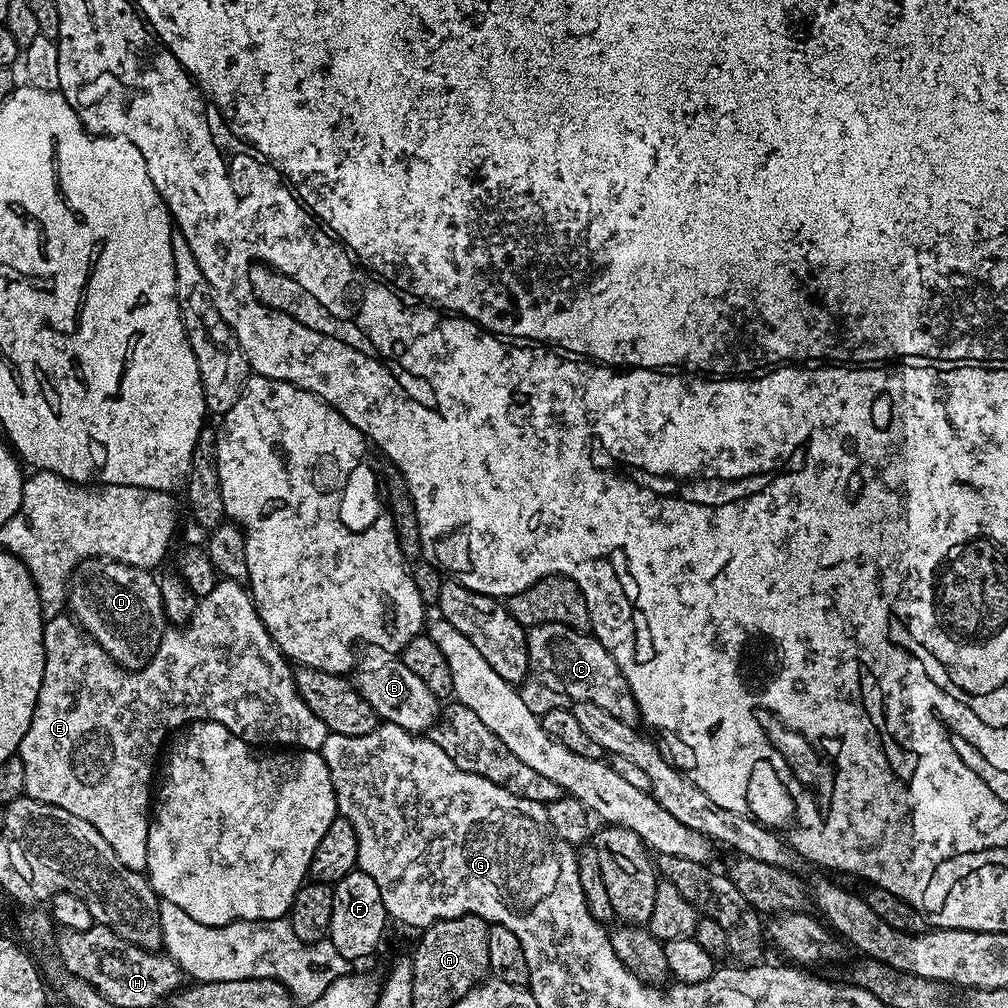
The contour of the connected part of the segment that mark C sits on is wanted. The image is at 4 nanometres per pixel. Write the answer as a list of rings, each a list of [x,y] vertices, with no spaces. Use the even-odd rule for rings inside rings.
[[[558,622],[538,624],[527,629],[527,633],[528,667],[539,674],[544,683],[566,694],[569,701],[592,702],[602,706],[603,710],[621,722],[635,725],[640,720],[640,711],[626,678],[618,670],[606,646],[602,646],[595,636]]]

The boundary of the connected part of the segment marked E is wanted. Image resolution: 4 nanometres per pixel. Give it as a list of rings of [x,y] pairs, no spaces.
[[[217,579],[214,590],[210,590],[210,594],[206,594],[197,603],[194,614],[188,619],[187,624],[165,627],[160,639],[160,648],[164,650],[155,652],[152,659],[143,668],[129,670],[114,663],[102,650],[102,646],[98,646],[96,641],[87,635],[84,629],[72,619],[71,615],[61,614],[45,620],[42,686],[38,690],[38,702],[34,706],[34,718],[22,738],[18,753],[20,761],[26,766],[24,795],[43,804],[58,806],[62,810],[74,814],[74,818],[82,818],[86,822],[90,822],[90,826],[94,826],[94,830],[98,830],[98,834],[102,834],[102,838],[106,838],[106,842],[110,842],[110,850],[114,850],[114,854],[118,854],[118,862],[122,862],[122,866],[138,873],[143,873],[148,867],[146,842],[148,841],[148,826],[150,823],[150,805],[154,800],[154,772],[152,776],[152,767],[156,764],[156,755],[159,754],[160,747],[162,747],[162,752],[166,741],[169,739],[168,731],[171,728],[180,730],[197,720],[213,720],[222,726],[226,726],[226,730],[230,730],[250,746],[261,746],[260,744],[295,746],[297,749],[306,752],[319,752],[329,733],[326,722],[322,722],[322,718],[318,718],[318,714],[314,714],[314,710],[310,710],[310,706],[306,706],[306,702],[302,702],[302,698],[296,689],[296,678],[289,661],[284,653],[272,643],[272,635],[266,630],[262,618],[256,613],[256,606],[252,603],[251,595],[241,581]]]

